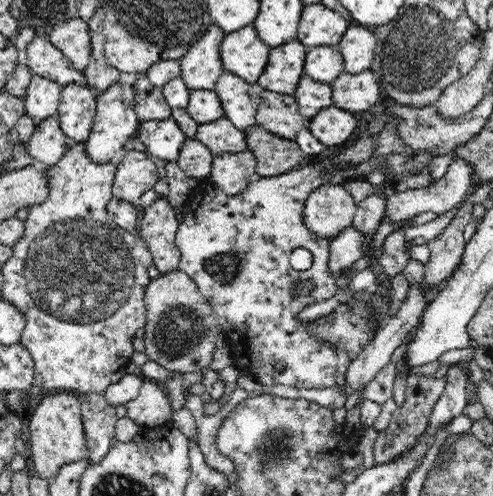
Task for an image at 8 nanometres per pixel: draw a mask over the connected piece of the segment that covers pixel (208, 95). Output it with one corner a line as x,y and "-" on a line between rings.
191,90
186,110
198,125
212,123
225,117
222,102
214,91

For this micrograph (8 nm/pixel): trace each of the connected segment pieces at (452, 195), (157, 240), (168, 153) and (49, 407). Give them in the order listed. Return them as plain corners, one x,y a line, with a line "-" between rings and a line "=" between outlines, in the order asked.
453,160
445,175
433,185
400,191
388,196
383,220
389,220
391,224
398,224
398,222
413,219
424,212
434,212
436,214
449,212
467,198
470,186
475,182
473,175
474,167
472,167
472,163
464,160
=
157,196
145,209
140,209
139,236
152,253
152,262
161,274
178,268
180,249
175,236
179,223
167,197
=
172,119
142,121
137,138
146,145
150,157
165,162
177,162
182,146
190,140
=
59,391
44,394
34,404
34,412
26,415
30,432
30,448
36,475
53,480
65,464
88,456
84,440
81,402
71,392

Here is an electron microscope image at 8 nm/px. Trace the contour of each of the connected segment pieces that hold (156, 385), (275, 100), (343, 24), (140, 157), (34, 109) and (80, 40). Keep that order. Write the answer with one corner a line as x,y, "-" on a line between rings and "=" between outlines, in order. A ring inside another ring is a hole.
146,380
134,400
126,403
126,417
144,428
170,421
173,409
167,391
159,382
=
258,89
260,104
255,123
272,134
288,140
295,140
298,132
310,120
302,117
295,96
282,95
270,90
=
322,3
304,6
297,28
297,40
304,46
337,46
352,24
=
132,150
116,165
112,194
120,200
137,204
147,190
152,190
160,179
156,164
144,152
=
33,73
22,100
25,103
25,114
37,126
57,115
62,88
60,84
=
79,16
63,23
54,25
49,41
62,51
74,68
84,72
91,53
91,38
89,24

